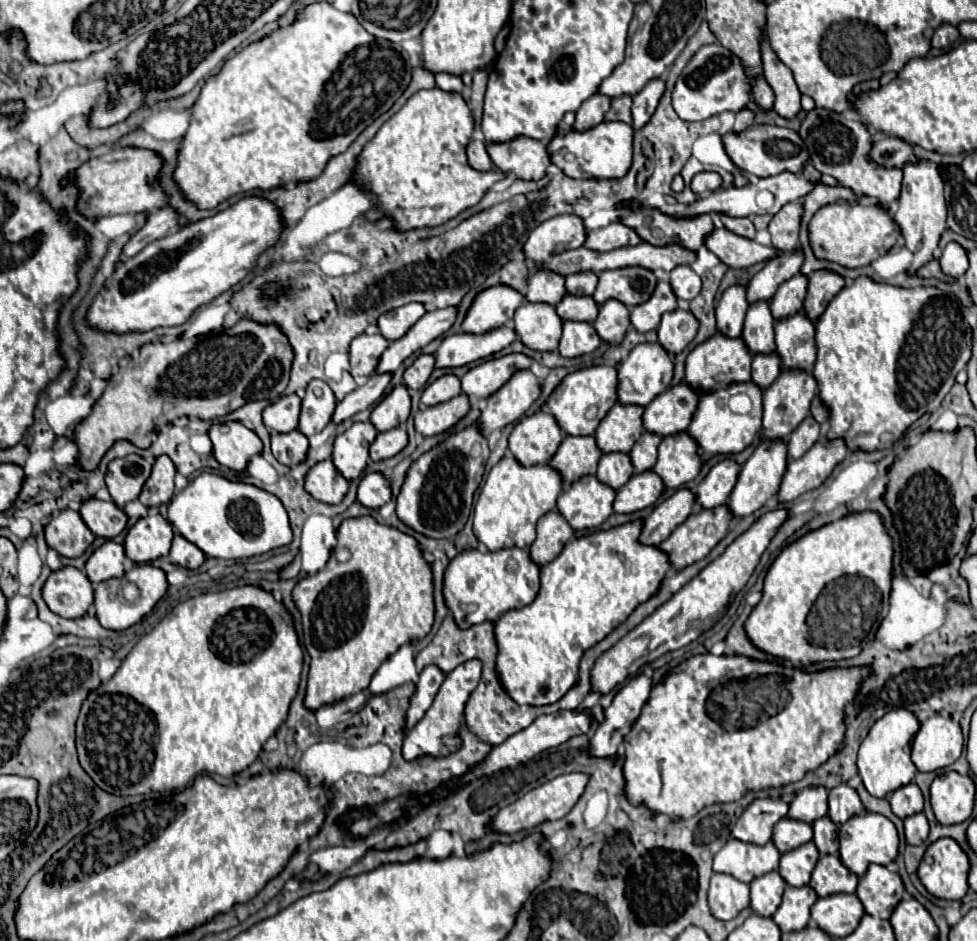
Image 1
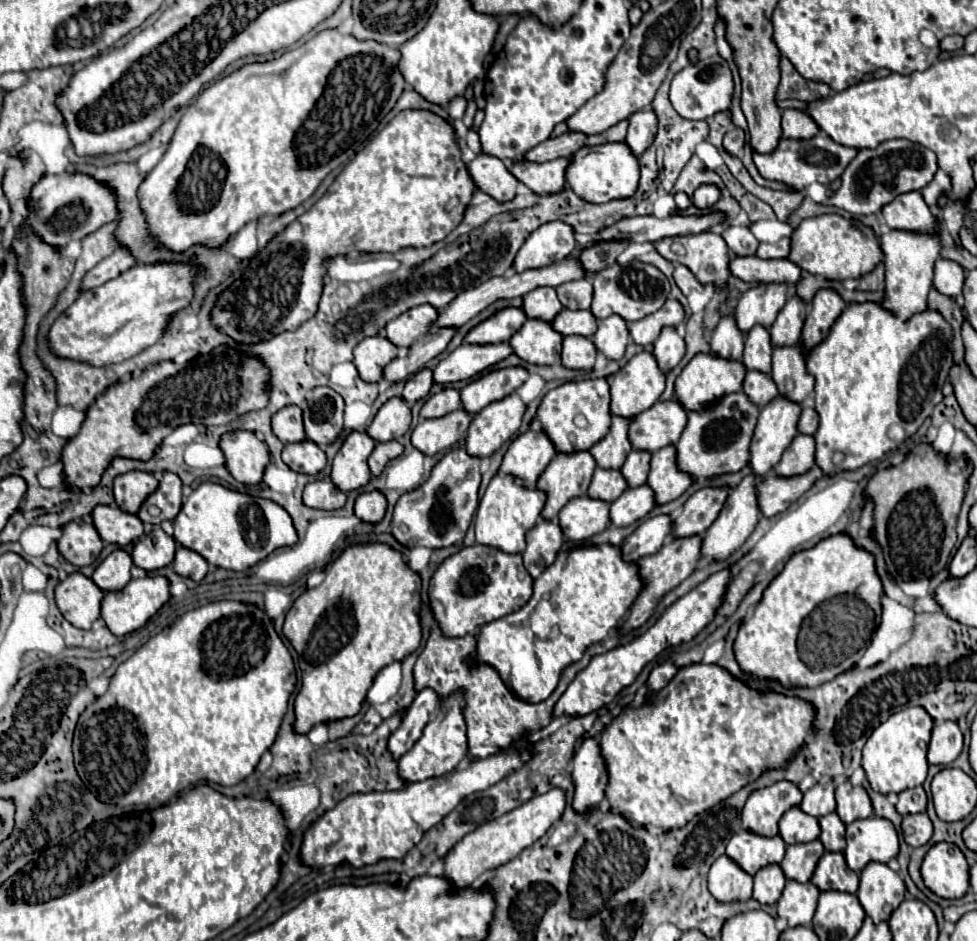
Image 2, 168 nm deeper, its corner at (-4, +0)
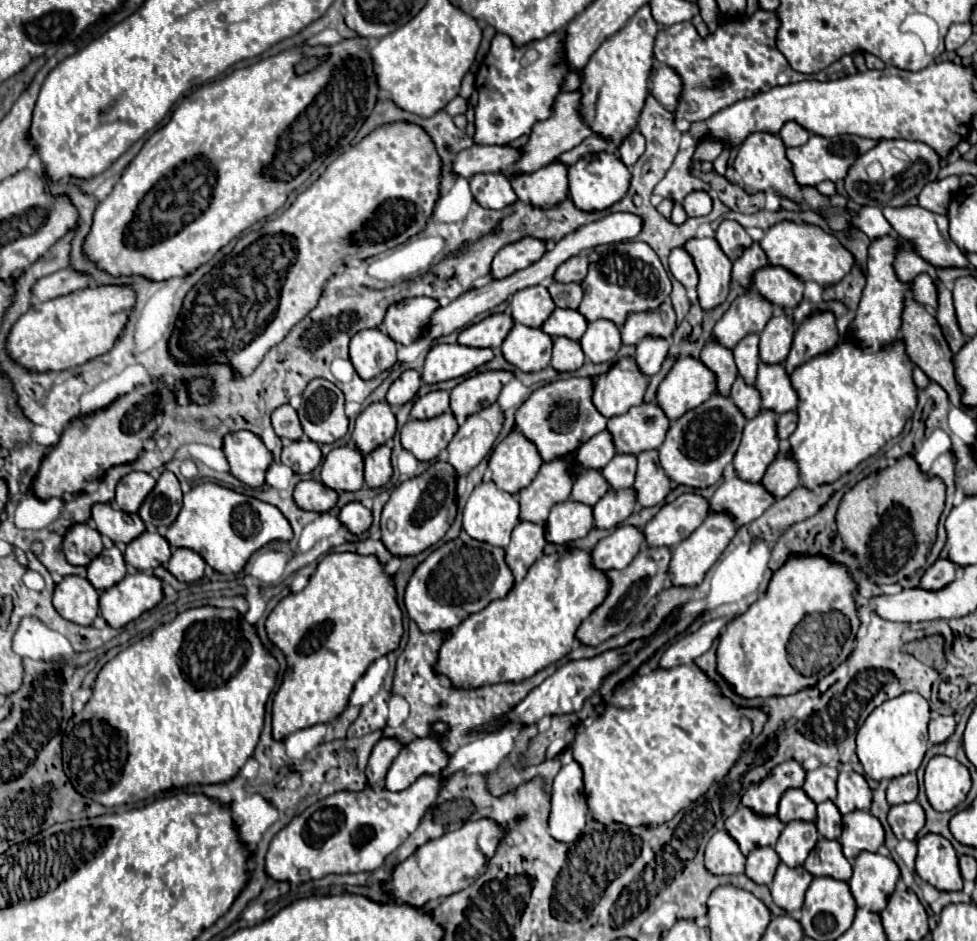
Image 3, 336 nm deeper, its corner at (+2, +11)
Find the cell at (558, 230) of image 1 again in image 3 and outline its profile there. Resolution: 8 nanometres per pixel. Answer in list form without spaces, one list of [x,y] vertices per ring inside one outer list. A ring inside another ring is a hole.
[[[524,236],[516,242],[506,244],[492,260],[492,276],[494,278],[506,278],[512,272],[526,268],[528,264],[540,260],[540,256],[546,252],[546,242],[534,236]]]

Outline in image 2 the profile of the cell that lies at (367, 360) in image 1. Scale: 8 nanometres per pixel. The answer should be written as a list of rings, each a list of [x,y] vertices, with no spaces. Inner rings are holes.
[[[366,337],[354,349],[354,365],[364,381],[378,383],[382,379],[386,363],[390,363],[396,355],[398,347],[392,345],[386,337]]]

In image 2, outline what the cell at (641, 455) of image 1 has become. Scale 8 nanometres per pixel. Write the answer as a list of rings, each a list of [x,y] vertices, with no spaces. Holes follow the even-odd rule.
[[[630,451],[626,463],[622,465],[620,473],[624,475],[628,487],[640,487],[646,483],[650,469],[650,453],[646,451]]]

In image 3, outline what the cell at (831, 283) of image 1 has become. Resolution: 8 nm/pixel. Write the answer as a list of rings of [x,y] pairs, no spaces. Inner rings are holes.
[[[824,310],[816,316],[806,316],[806,320],[798,324],[792,350],[788,354],[788,360],[784,362],[788,372],[792,372],[796,364],[804,364],[808,356],[816,356],[816,352],[824,352],[824,348],[832,348],[836,340],[840,340],[840,334],[836,330],[834,312]]]

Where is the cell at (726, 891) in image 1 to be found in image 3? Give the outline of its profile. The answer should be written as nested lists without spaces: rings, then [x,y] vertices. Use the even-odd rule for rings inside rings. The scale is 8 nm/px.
[[[720,830],[710,838],[710,842],[706,846],[704,864],[706,864],[708,872],[712,872],[716,876],[744,874],[746,858],[742,856],[736,840],[732,840],[732,836],[728,836],[728,832]]]

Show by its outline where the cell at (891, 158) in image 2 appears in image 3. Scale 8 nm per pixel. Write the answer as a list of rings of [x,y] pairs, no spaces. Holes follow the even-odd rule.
[[[880,140],[872,150],[860,154],[844,178],[844,190],[850,200],[860,206],[904,206],[912,202],[920,190],[938,178],[940,158],[924,142]]]

